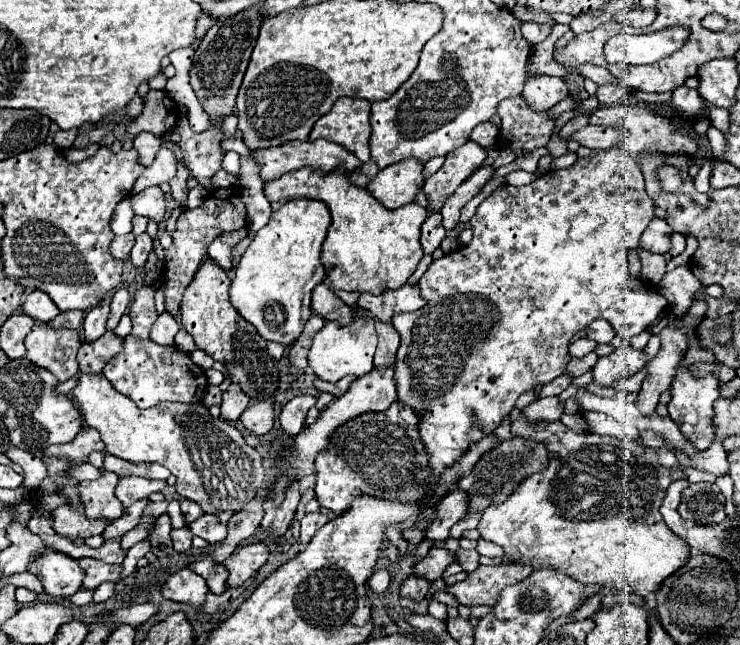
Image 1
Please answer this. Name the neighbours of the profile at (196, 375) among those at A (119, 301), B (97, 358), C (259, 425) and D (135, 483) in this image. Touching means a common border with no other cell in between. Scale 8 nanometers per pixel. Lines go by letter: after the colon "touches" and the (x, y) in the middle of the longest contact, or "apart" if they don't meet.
A: touches (128, 304)
B: touches (114, 356)
C: apart
D: apart

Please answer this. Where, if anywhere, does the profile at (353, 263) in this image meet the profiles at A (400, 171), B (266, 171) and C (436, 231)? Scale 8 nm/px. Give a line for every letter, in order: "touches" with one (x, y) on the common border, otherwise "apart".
A: touches (382, 204)
B: touches (311, 168)
C: touches (420, 234)

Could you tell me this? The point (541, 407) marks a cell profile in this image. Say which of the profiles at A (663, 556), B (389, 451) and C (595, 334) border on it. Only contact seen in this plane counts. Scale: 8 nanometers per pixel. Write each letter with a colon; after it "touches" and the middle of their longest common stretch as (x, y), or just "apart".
A: touches (538, 422)
B: apart
C: apart

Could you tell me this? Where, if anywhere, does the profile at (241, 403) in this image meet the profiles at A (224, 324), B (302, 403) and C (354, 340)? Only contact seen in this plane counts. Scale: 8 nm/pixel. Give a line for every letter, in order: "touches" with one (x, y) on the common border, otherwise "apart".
A: touches (242, 390)
B: apart
C: apart

